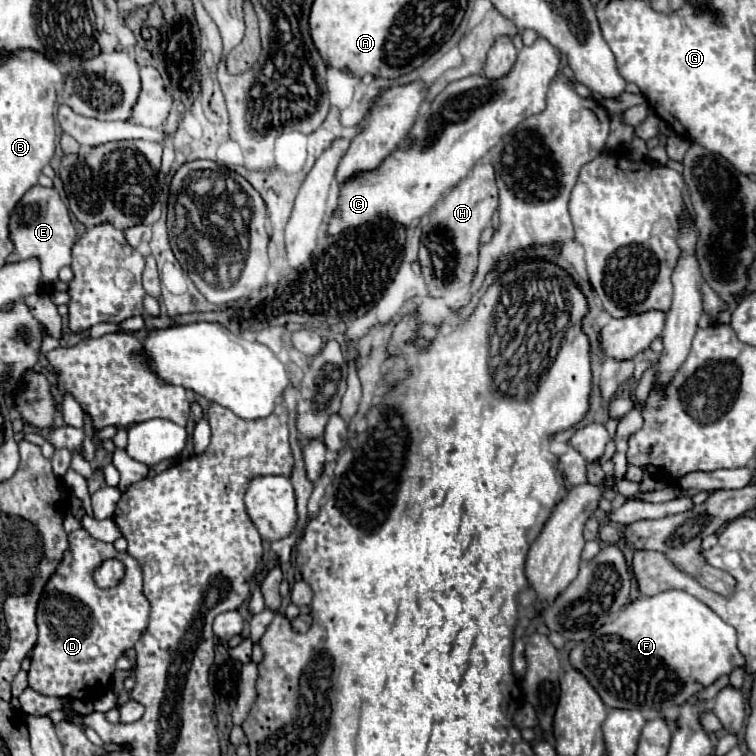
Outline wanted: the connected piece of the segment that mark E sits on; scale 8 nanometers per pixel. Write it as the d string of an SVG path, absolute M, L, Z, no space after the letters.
M44 186L30 188L22 196L22 200L16 204L10 216L8 230L10 230L10 240L14 244L14 252L6 258L6 262L14 264L18 260L38 258L42 264L42 280L40 280L42 286L56 282L60 268L70 266L72 246L74 246L74 240L78 240L78 236L70 222L66 204L60 200L60 194L54 188L44 188Z

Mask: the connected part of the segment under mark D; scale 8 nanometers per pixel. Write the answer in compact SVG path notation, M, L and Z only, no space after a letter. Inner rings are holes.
M74 530L68 534L68 550L64 552L54 576L46 582L38 610L36 610L36 624L38 624L38 644L32 652L32 666L28 672L28 682L34 690L44 696L68 696L68 698L84 698L90 690L104 690L108 688L110 676L114 674L116 660L128 650L134 648L144 626L148 624L148 600L142 596L142 572L138 562L128 556L126 552L116 552L112 544L100 542L92 538L86 530ZM116 558L122 564L128 564L128 570L120 584L114 588L100 588L94 582L94 570L106 560Z

